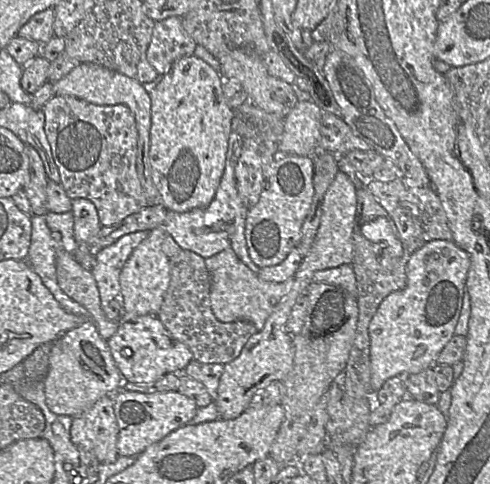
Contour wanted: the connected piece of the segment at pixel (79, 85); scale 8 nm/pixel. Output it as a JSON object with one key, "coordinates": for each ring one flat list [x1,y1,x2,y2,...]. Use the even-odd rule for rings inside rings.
{"coordinates":[[82,63,71,70,59,81,53,82,56,95,73,96,96,105,126,105,135,117,138,131,136,169,144,192,151,204,161,204,159,193,153,182,149,163,151,98,144,84,119,72,107,69,94,63]]}

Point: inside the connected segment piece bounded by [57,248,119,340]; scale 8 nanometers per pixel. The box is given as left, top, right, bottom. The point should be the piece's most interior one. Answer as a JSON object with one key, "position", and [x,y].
{"position":[78,283]}

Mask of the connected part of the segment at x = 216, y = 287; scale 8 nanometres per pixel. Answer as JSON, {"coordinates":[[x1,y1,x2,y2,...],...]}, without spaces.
{"coordinates":[[231,249,205,258,205,264,211,277,210,303,215,317,221,322,247,320,252,322,258,331,264,327,267,318,293,285,293,278,283,282,262,280]]}

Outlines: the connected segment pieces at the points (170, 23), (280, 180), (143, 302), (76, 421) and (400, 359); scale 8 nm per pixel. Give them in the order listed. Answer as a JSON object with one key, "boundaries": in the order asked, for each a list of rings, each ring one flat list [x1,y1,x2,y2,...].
{"boundaries":[[[172,16,162,21,155,21,146,57,161,76,169,72,175,61,194,55,196,46,196,42,188,35,183,26,183,17]],[[279,150,266,168,259,200,249,210,245,220,248,254,258,267,280,264,298,246,301,228,314,195,313,173,312,156,280,154]],[[163,226,152,229,125,262,120,273,120,295,123,314,157,315,170,281,170,259,162,250,166,232]],[[113,394,101,397,84,414,73,419,70,436,79,448,91,449,101,464,116,461,119,428]],[[432,240,411,253,406,265,406,286,391,293,382,301,369,325,371,387,374,392,393,376,401,373,418,373,432,368,441,350,454,336,469,268,468,253,452,240]]]}

